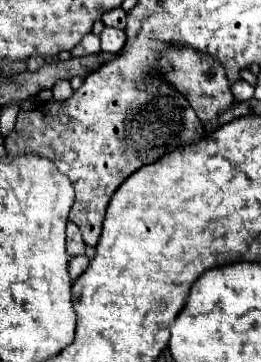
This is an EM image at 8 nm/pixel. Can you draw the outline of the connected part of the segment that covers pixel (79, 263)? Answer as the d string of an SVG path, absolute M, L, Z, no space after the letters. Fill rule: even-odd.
M76 255L70 259L70 277L72 279L78 279L86 269L88 269L88 263L90 259L86 255Z

